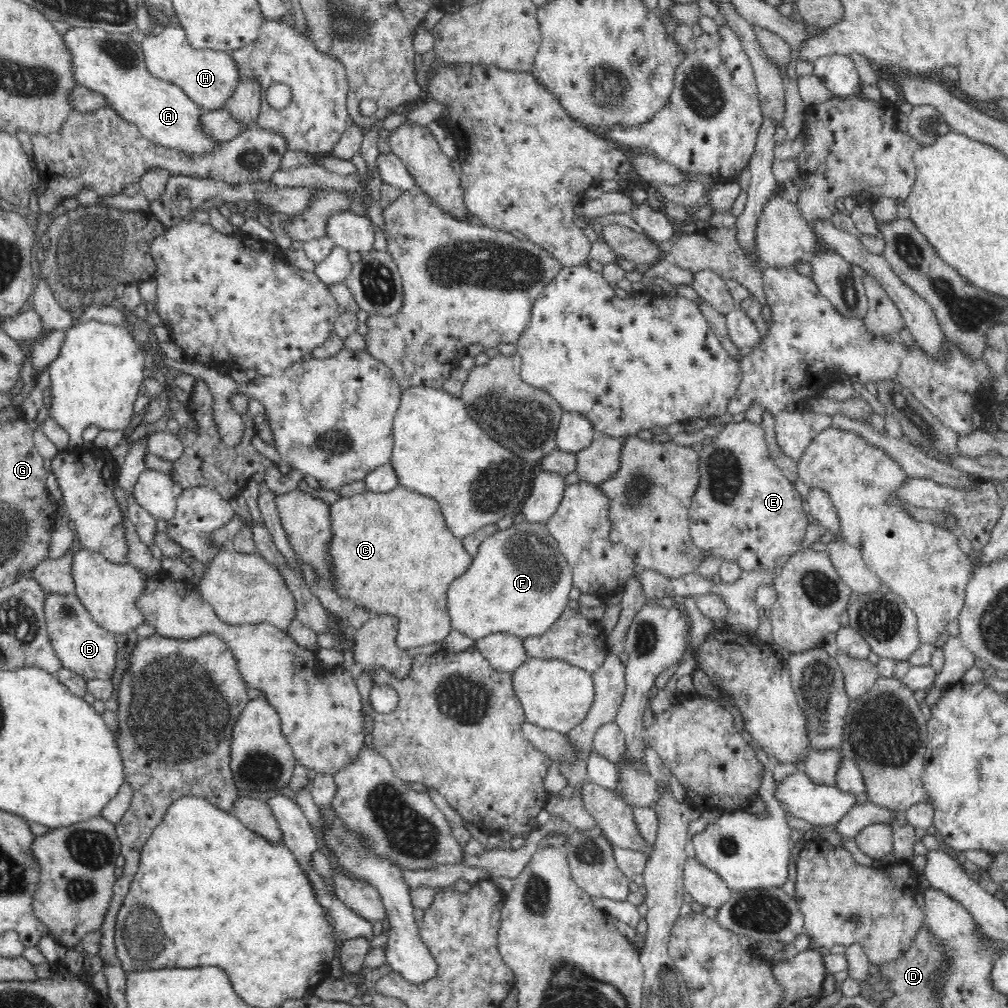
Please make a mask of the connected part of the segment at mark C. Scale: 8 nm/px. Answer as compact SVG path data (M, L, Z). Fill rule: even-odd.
M400 485L390 492L375 493L368 490L351 497L341 497L329 506L330 532L328 559L332 563L332 584L324 581L325 589L332 589L340 600L352 600L356 608L366 608L370 616L397 618L396 645L403 649L421 646L426 650L442 643L450 634L452 625L448 616L446 590L472 564L472 557L464 549L461 539L450 534L445 526L441 508L434 499L416 494Z

